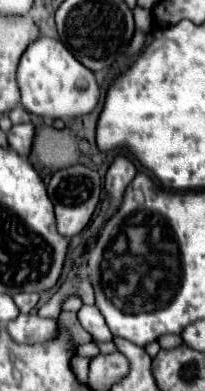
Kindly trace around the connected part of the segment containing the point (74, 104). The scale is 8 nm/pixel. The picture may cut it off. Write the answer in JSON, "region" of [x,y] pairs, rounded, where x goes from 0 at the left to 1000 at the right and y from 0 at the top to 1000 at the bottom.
{"region":[[[190,92],[112,133],[83,179],[83,210],[112,276],[180,297],[366,302],[444,286],[483,261],[483,220],[463,189],[424,179],[385,153],[366,153],[366,143],[288,102],[239,92]]]}

